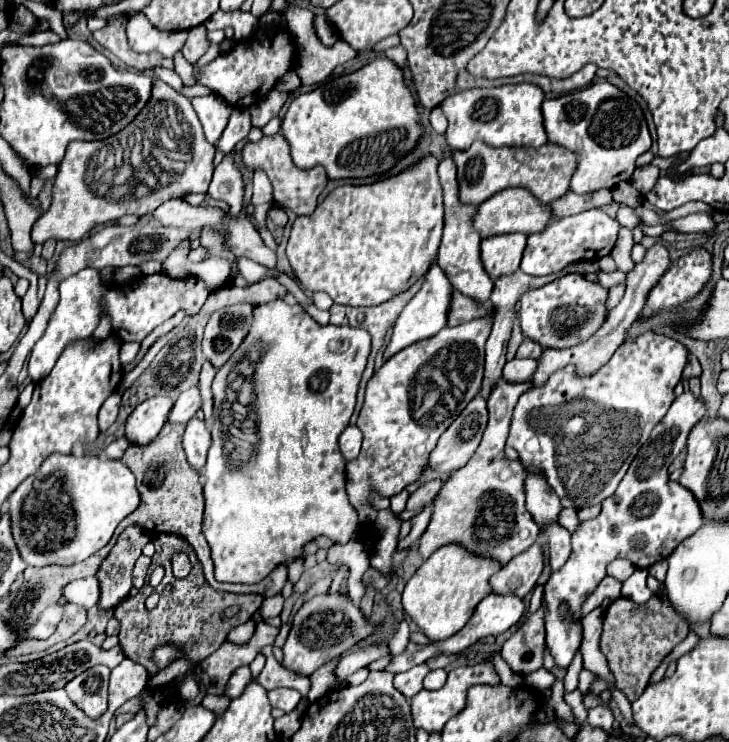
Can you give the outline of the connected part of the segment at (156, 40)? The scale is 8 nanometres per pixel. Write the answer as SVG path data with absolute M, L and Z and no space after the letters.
M144 13L128 17L126 35L132 51L136 53L156 51L162 57L172 57L178 49L182 49L186 41L186 31L160 31L148 21Z

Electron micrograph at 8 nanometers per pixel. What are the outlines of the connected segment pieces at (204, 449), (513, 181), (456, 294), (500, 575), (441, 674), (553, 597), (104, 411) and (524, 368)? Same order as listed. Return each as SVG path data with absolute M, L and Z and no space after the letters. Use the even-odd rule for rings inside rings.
M192 417L186 423L182 445L184 445L184 451L186 451L188 463L200 471L204 467L204 463L206 463L206 455L208 455L208 449L212 445L210 431L206 429L202 419Z
M472 143L468 151L454 151L452 159L458 167L460 201L464 205L480 205L494 193L508 187L524 187L532 191L540 203L550 205L568 191L568 179L572 177L572 167L576 167L576 157L552 143L546 143L538 149L486 147L486 143Z
M452 291L452 299L450 299L450 309L448 309L448 327L456 327L462 321L468 321L472 317L480 317L484 315L486 305L484 307L476 307L476 303L472 303L472 299L460 295L460 291Z
M534 543L526 553L516 555L510 563L506 563L496 575L490 579L492 593L496 595L516 595L524 597L536 585L544 567L542 545Z
M436 669L430 671L424 679L424 689L440 689L446 683L446 671L444 669Z
M682 393L670 405L664 419L652 429L650 439L640 447L616 493L602 501L602 511L594 519L582 521L572 533L572 555L560 571L550 575L544 589L544 603L548 607L546 645L558 667L566 669L568 659L572 661L576 649L580 647L580 603L606 577L606 567L618 557L630 559L634 567L640 569L650 567L652 563L670 555L676 545L692 535L692 531L696 531L696 527L700 527L700 523L704 521L700 503L692 495L692 491L688 491L680 483L672 483L668 475L670 463L680 455L682 449L686 449L692 427L704 415L704 403L692 393ZM562 601L568 603L576 623L568 623L558 615L558 605Z
M118 389L103 403L98 412L98 426L101 432L106 431L117 419L121 404L121 395Z
M512 359L504 365L504 381L508 383L524 383L532 377L532 371L536 369L534 359Z

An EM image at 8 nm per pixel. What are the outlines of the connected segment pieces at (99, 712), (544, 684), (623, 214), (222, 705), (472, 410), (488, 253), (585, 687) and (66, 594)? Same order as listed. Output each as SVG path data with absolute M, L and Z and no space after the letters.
M98 665L74 677L64 689L88 719L100 719L108 711L108 679L110 669Z
M538 669L534 673L524 675L524 683L539 691L551 688L555 681L554 673L550 673L548 669Z
M620 205L618 213L616 213L616 221L618 221L622 227L628 227L628 229L632 229L632 227L638 223L638 217L634 215L634 211L630 211L630 207L626 207L626 205Z
M205 695L201 705L206 709L212 709L212 711L218 711L218 715L224 713L224 709L227 709L230 701L224 697L224 695Z
M476 395L442 433L438 445L428 457L428 467L438 473L452 473L458 467L466 465L476 447L480 445L486 421L486 399L480 399L480 395Z
M510 233L500 237L496 235L484 239L480 245L480 253L486 273L492 279L498 279L502 275L512 275L520 265L524 243L526 243L524 233Z
M588 669L580 671L580 685L578 685L578 689L582 689L582 695L588 695L592 691L592 683L594 681L596 681L596 675L592 671L588 671Z
M86 577L78 581L70 581L68 585L62 587L62 597L68 603L74 603L82 609L92 609L98 603L98 579L96 577Z

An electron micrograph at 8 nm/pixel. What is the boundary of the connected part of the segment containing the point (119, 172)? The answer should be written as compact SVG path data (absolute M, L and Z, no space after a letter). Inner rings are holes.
M156 79L152 101L148 101L146 109L140 111L140 115L136 115L136 119L126 129L106 141L72 141L68 145L66 157L58 165L58 175L52 187L52 205L34 223L32 241L80 241L94 227L106 225L122 215L132 213L142 217L152 213L168 199L190 193L206 193L212 177L212 159L214 145L204 139L190 99L174 91L164 81ZM138 143L142 143L142 161L132 159ZM108 163L112 165L112 171L94 173L96 167L108 167ZM84 165L90 169L82 169Z

